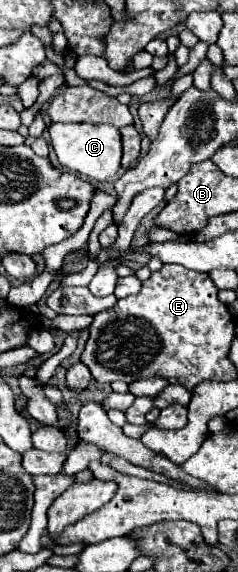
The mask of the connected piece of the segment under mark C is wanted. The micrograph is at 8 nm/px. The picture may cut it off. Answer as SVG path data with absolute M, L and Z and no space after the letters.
M51 124L51 146L61 166L79 172L91 180L109 180L121 166L121 136L109 124Z

